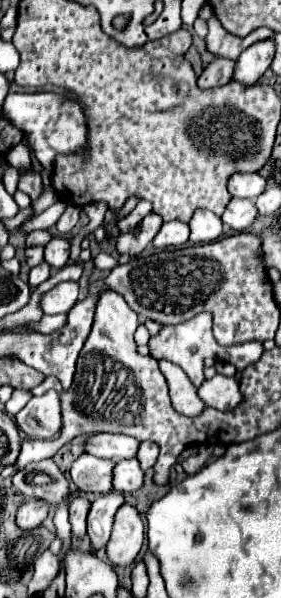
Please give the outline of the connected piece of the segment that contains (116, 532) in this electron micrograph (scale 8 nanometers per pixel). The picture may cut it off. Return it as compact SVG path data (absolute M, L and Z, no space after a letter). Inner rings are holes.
M127 503L121 505L113 517L113 529L107 543L109 561L121 567L135 563L143 539L145 539L145 531L137 509Z

